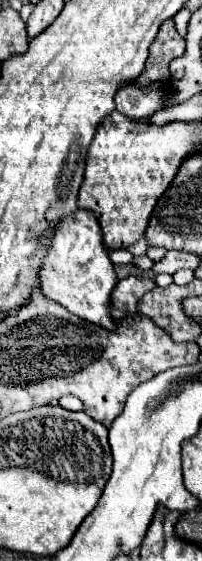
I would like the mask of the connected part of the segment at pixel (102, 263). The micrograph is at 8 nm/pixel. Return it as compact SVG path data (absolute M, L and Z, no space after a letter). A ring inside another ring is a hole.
M77 210L75 214L63 218L41 268L41 290L45 298L59 302L71 314L87 322L93 322L105 330L117 330L117 320L111 316L111 290L117 282L119 278L113 262L109 260L109 252L103 246L101 226L95 214Z

